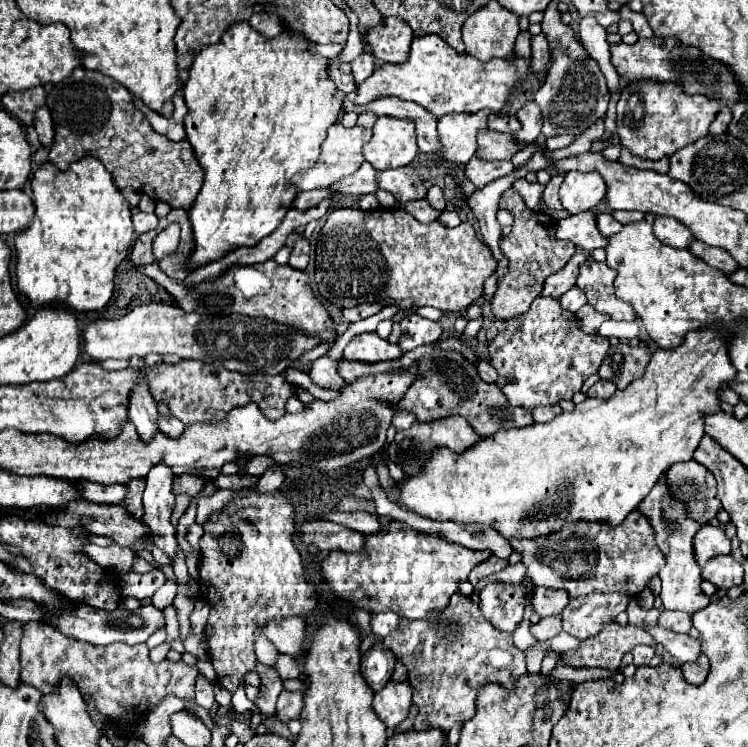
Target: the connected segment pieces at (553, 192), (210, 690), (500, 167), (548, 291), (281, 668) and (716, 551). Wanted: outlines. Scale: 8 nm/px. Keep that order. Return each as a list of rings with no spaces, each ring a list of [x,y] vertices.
[[[560,174],[552,176],[552,180],[546,184],[546,190],[544,190],[544,194],[542,194],[544,204],[546,204],[548,208],[552,208],[552,210],[562,210],[562,204],[560,204],[560,200],[558,200],[558,186],[560,186],[560,182],[562,182],[562,176],[560,176]]]
[[[202,674],[196,680],[196,696],[194,696],[194,702],[200,704],[206,710],[210,710],[216,704],[216,700],[214,700],[214,684],[210,680],[206,680]]]
[[[472,158],[468,164],[466,164],[466,178],[476,186],[476,188],[482,188],[486,184],[490,184],[492,180],[496,178],[502,178],[502,176],[508,176],[514,172],[514,166],[512,162],[508,160],[494,160],[494,162],[486,162],[486,160],[480,160],[480,158]]]
[[[576,252],[574,258],[570,258],[570,262],[554,272],[552,276],[546,278],[544,282],[544,290],[542,290],[542,296],[550,296],[550,298],[560,298],[564,292],[568,292],[574,284],[576,284],[576,278],[578,278],[578,266],[586,260],[586,256],[582,252]]]
[[[280,656],[278,662],[276,662],[276,670],[280,674],[282,680],[288,680],[288,678],[300,678],[302,676],[302,666],[296,658],[292,656]]]
[[[710,524],[702,526],[694,536],[694,558],[698,566],[706,566],[710,558],[716,558],[720,554],[730,554],[730,540],[726,538],[724,530]]]

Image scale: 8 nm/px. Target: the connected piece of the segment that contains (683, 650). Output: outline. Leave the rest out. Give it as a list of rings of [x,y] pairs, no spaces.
[[[660,626],[648,628],[646,632],[652,634],[664,646],[664,650],[674,660],[678,660],[680,664],[684,664],[684,662],[696,662],[698,656],[702,654],[702,642],[696,640],[696,638],[692,638],[692,636],[688,636],[688,634],[674,634],[674,632],[664,630]]]

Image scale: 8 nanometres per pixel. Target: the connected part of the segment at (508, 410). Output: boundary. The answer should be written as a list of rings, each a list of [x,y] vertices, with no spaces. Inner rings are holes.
[[[438,342],[430,346],[418,346],[410,352],[404,352],[398,360],[390,362],[350,362],[346,358],[338,360],[338,374],[344,378],[346,384],[362,378],[362,376],[376,376],[390,370],[408,370],[412,364],[418,364],[418,378],[402,396],[400,402],[392,408],[394,412],[410,412],[420,422],[434,422],[448,416],[464,416],[468,424],[474,428],[476,434],[482,438],[494,436],[498,430],[510,428],[524,428],[534,424],[532,412],[526,408],[512,408],[506,396],[498,390],[496,384],[486,384],[476,372],[476,366],[470,366],[462,354],[454,354],[454,350],[442,350]]]

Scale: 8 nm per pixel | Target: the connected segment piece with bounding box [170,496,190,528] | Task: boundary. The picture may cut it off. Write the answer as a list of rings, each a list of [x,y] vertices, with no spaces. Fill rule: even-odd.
[[[178,496],[175,501],[175,508],[170,518],[171,524],[174,528],[177,528],[180,517],[184,514],[188,508],[190,501],[185,496]]]

